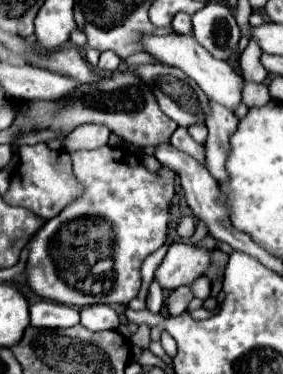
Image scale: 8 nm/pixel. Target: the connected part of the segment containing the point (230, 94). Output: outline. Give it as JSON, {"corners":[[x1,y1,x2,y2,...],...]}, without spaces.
{"corners":[[183,34,145,36,143,44,149,54,159,58,161,62,167,62,169,66,181,68,189,78,193,78,199,84,199,88,209,96,209,100,229,108,231,112,235,112,235,108,241,104,241,84,245,84,243,76,237,74,229,66,229,62,223,62,223,60,209,56,209,52,205,52,205,48,201,48,201,44,197,44,197,40,193,36,183,36]]}

